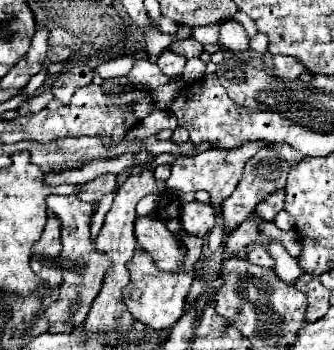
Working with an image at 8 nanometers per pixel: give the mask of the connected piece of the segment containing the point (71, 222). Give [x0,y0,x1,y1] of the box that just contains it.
[45,196,109,326]

